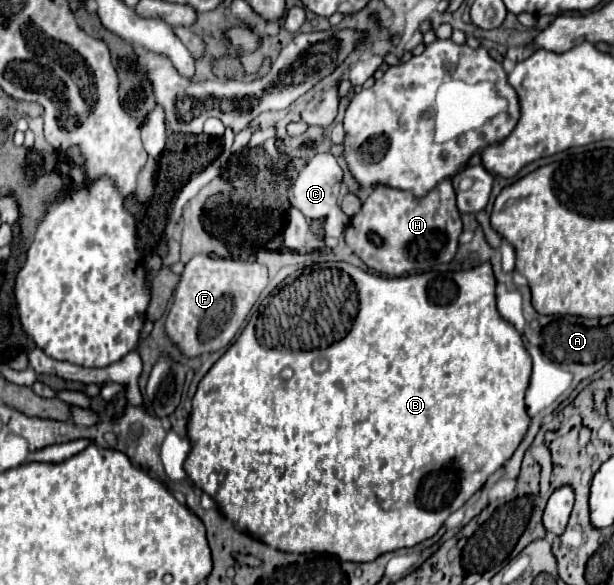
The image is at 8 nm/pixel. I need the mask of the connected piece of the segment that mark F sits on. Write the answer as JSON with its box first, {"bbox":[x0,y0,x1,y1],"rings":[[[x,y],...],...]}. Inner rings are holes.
{"bbox":[164,255,268,359],"rings":[[[196,255],[182,271],[182,279],[174,293],[174,303],[164,325],[166,335],[188,359],[224,349],[238,333],[266,285],[268,269],[256,261]]]}

